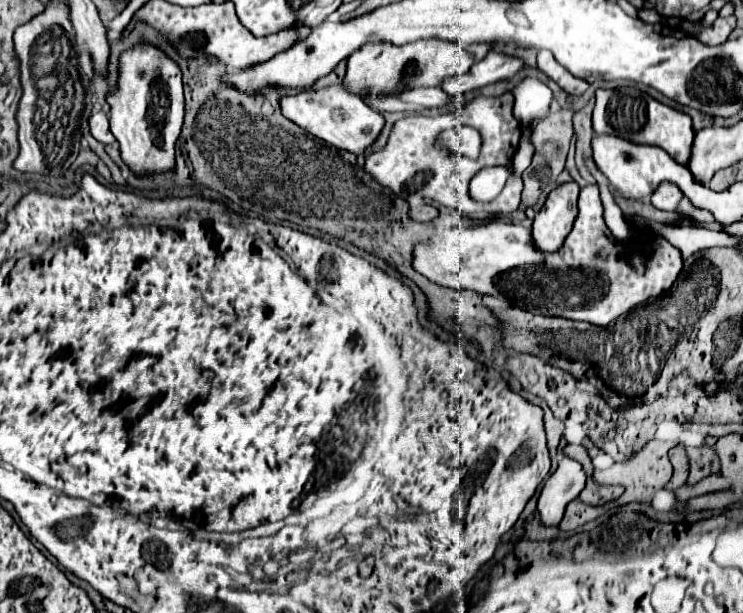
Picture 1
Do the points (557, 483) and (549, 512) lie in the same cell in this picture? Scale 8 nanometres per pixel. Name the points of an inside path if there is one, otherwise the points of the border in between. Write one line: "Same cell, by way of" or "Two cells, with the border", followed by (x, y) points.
Same cell, by way of (553, 498)

